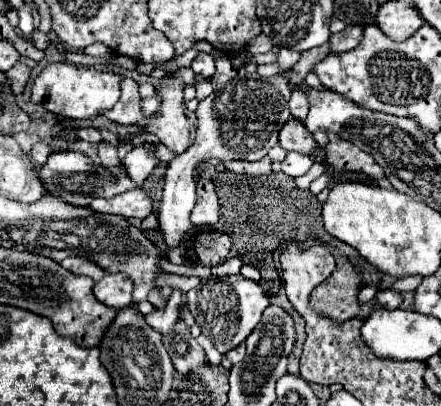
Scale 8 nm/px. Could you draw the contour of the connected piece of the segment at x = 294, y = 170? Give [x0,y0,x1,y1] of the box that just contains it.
[282,153,312,177]

